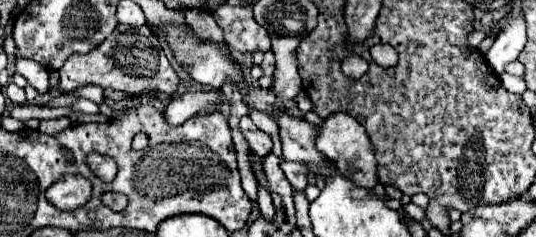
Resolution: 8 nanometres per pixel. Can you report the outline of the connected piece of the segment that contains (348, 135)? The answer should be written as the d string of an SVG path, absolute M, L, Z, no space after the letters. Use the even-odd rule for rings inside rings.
M335 113L325 119L317 137L317 149L329 159L347 159L351 163L359 161L363 169L363 187L373 189L379 183L375 149L369 141L365 127L345 113Z

